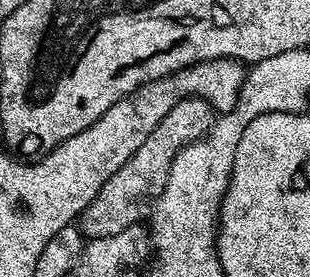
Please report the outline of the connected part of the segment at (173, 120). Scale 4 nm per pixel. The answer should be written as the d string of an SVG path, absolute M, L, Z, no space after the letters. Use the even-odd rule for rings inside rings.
M180 99L166 117L142 141L138 153L102 185L102 189L94 201L78 220L78 226L88 239L97 237L114 237L114 233L122 233L122 229L143 224L152 214L157 197L166 189L166 177L170 173L170 165L174 157L186 145L195 139L207 135L214 122L214 112L204 99Z

